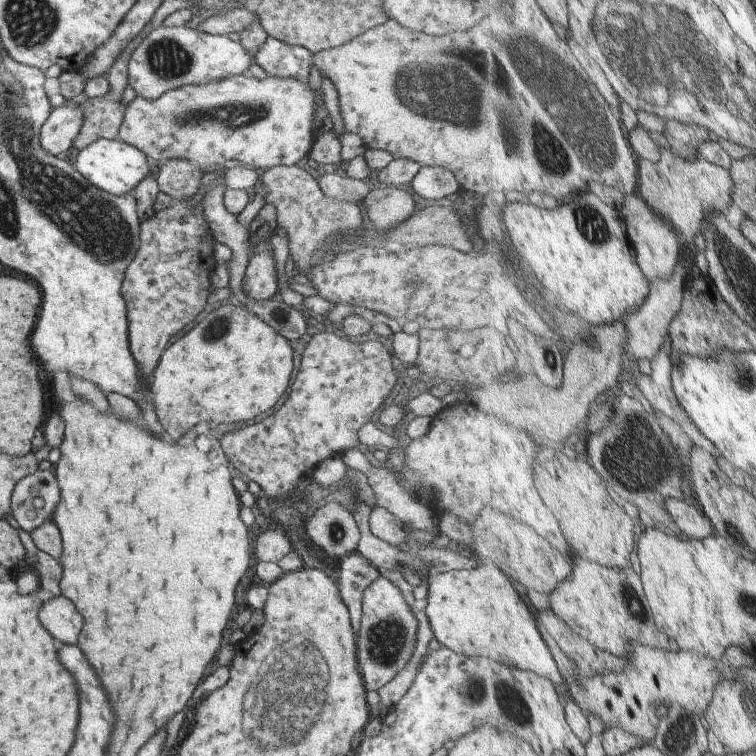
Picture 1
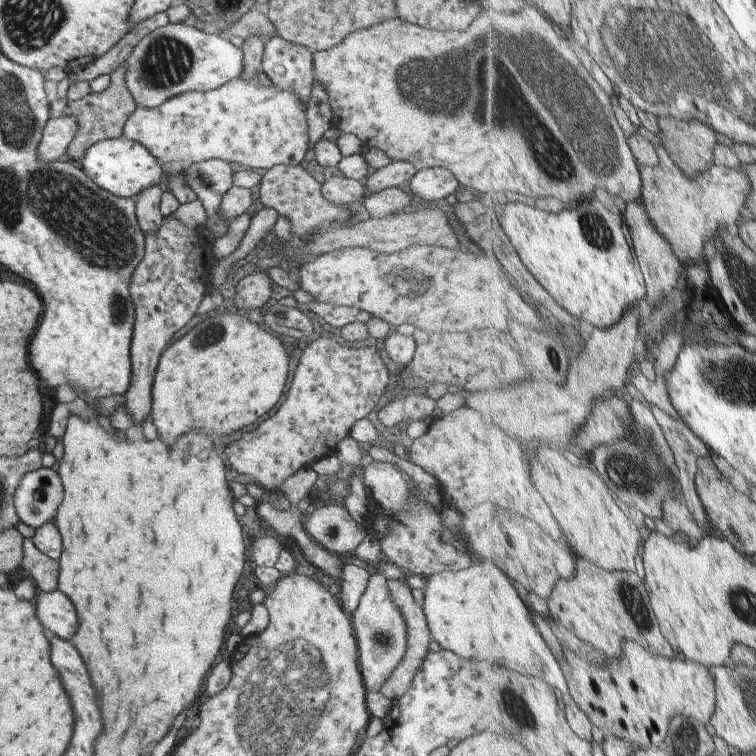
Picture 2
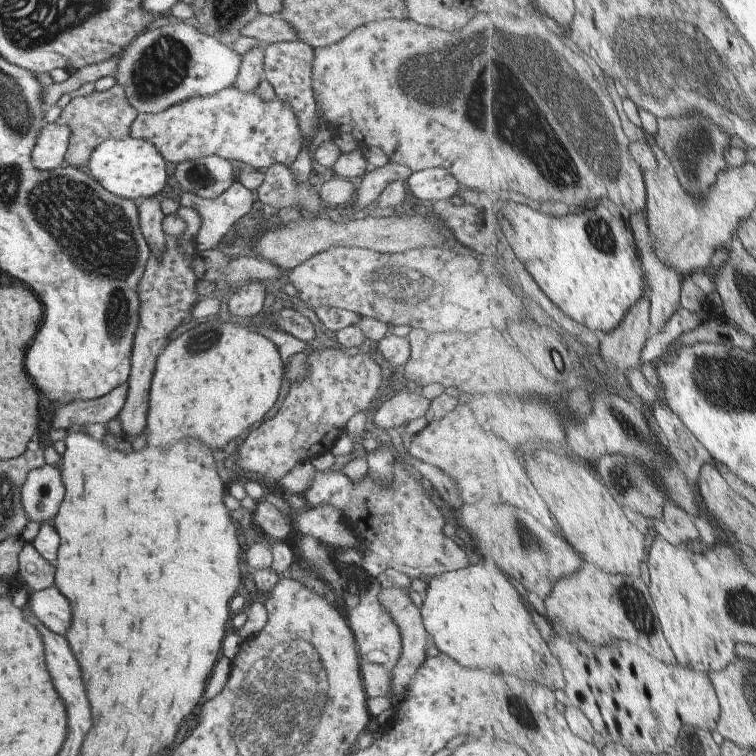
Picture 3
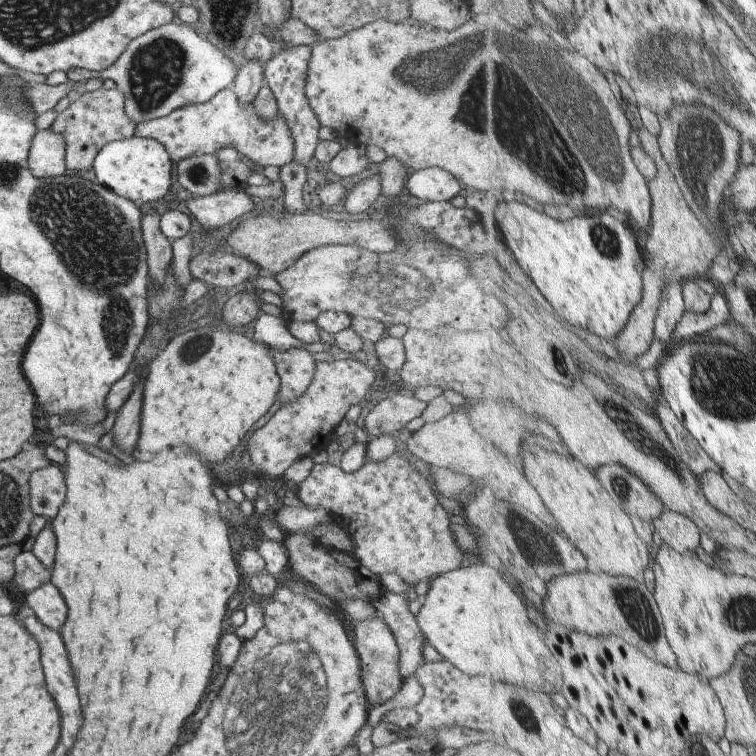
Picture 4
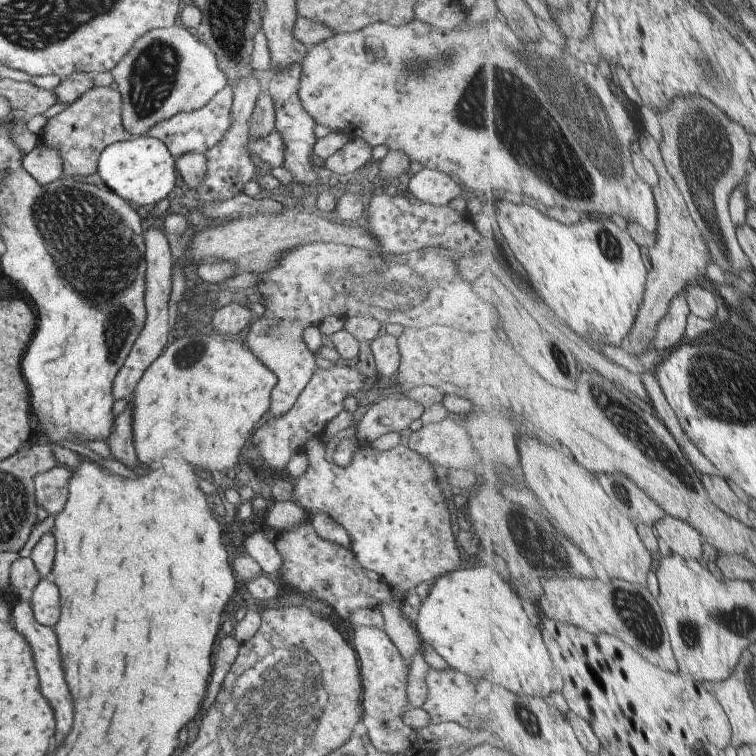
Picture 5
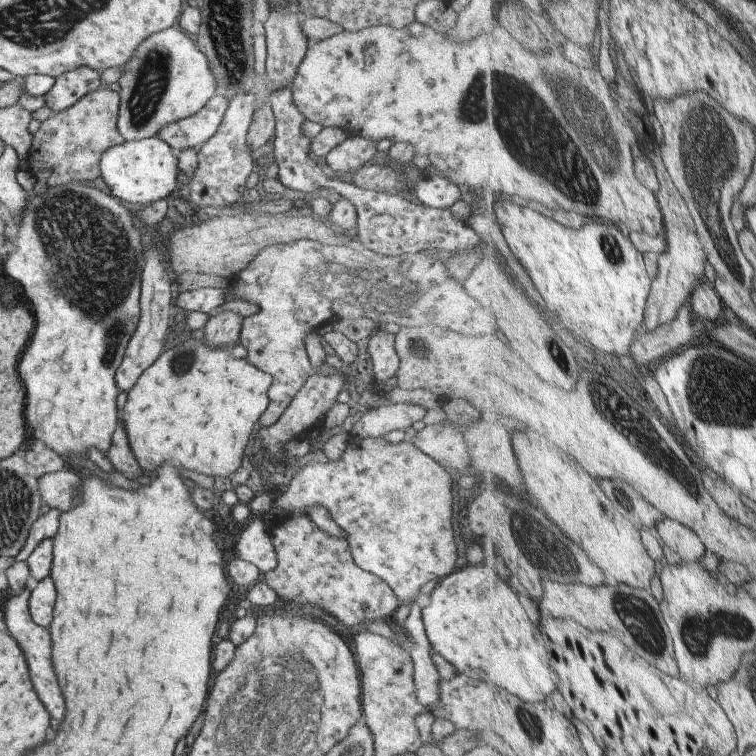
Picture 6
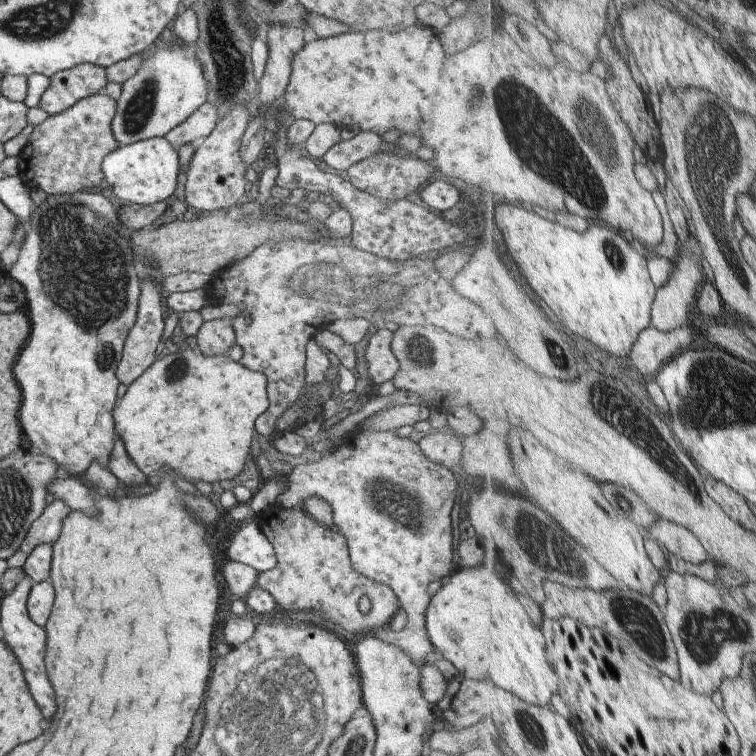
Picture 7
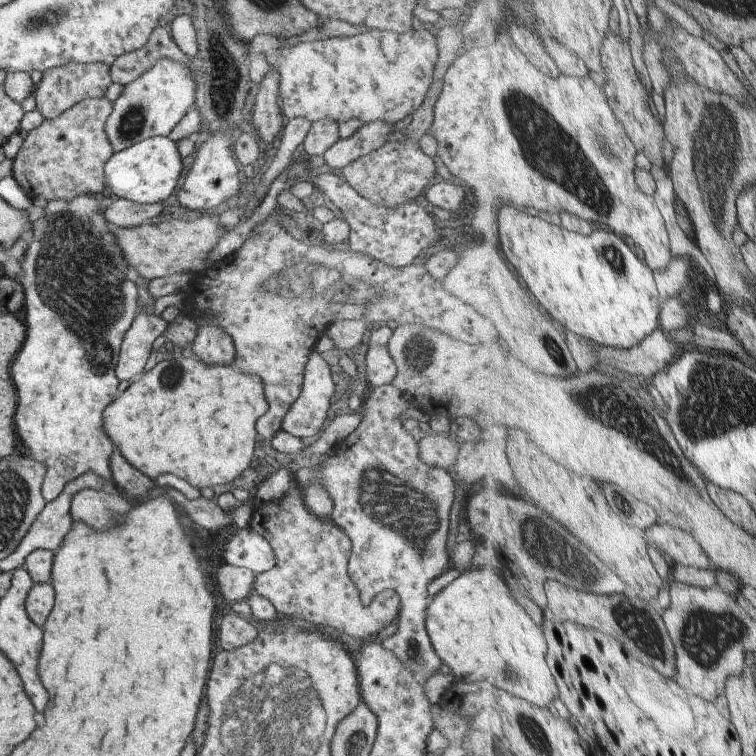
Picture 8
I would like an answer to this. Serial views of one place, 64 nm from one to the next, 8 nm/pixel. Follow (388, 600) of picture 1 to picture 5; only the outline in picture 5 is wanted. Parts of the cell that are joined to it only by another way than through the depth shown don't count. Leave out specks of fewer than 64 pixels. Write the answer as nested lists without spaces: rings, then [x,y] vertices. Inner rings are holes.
[[[355,627],[354,650],[360,667],[363,686],[363,718],[361,728],[366,730],[374,748],[384,754],[404,753],[420,744],[418,731],[404,724],[404,712],[412,709],[406,695],[408,686],[409,664],[402,658],[396,645],[390,640],[385,630],[377,627]]]

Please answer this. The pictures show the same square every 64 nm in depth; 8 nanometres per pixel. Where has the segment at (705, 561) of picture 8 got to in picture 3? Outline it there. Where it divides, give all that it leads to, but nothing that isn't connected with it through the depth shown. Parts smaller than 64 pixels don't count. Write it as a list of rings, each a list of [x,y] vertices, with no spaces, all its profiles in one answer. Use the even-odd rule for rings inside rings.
[[[671,499],[666,503],[663,517],[652,521],[658,535],[665,536],[672,544],[679,547],[688,547],[686,542],[690,542],[690,540],[700,540],[700,532],[694,516],[680,508]]]

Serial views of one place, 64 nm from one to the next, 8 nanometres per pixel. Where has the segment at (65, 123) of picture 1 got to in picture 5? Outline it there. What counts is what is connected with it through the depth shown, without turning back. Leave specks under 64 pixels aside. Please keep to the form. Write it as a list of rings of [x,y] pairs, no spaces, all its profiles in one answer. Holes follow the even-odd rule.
[[[37,138],[37,146],[22,160],[24,170],[41,185],[48,184],[60,178],[62,174],[62,159],[54,149],[46,147]]]

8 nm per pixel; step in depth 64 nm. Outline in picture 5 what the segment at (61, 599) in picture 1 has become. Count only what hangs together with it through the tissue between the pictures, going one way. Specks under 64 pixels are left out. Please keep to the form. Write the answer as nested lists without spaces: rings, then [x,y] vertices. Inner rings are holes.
[[[39,580],[34,590],[28,594],[29,604],[32,604],[34,616],[38,618],[38,622],[42,622],[44,626],[54,626],[58,622],[60,616],[60,594],[58,594],[58,586],[50,580]]]

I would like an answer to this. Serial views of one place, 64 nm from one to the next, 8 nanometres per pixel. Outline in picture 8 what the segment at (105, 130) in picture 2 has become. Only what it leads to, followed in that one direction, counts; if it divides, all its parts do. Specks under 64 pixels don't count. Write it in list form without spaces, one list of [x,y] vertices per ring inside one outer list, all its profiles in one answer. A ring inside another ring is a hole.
[[[105,96],[75,104],[58,118],[45,120],[26,135],[20,150],[12,155],[12,176],[29,196],[70,202],[80,195],[103,192],[106,186],[104,165],[113,155],[106,138],[105,124],[113,102]]]

